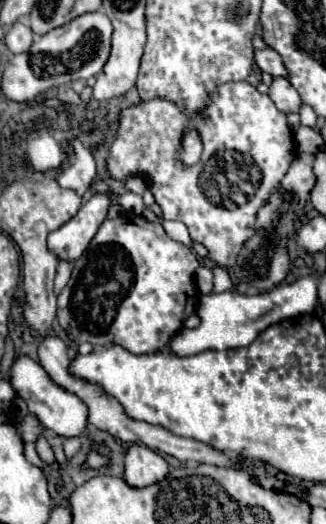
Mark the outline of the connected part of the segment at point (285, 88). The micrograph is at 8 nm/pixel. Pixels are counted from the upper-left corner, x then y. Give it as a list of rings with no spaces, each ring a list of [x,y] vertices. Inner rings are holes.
[[[274,77],[272,85],[270,85],[270,91],[268,91],[270,99],[274,101],[274,105],[284,111],[286,115],[288,113],[298,113],[300,105],[302,105],[302,99],[300,95],[296,93],[296,89],[282,77]]]

